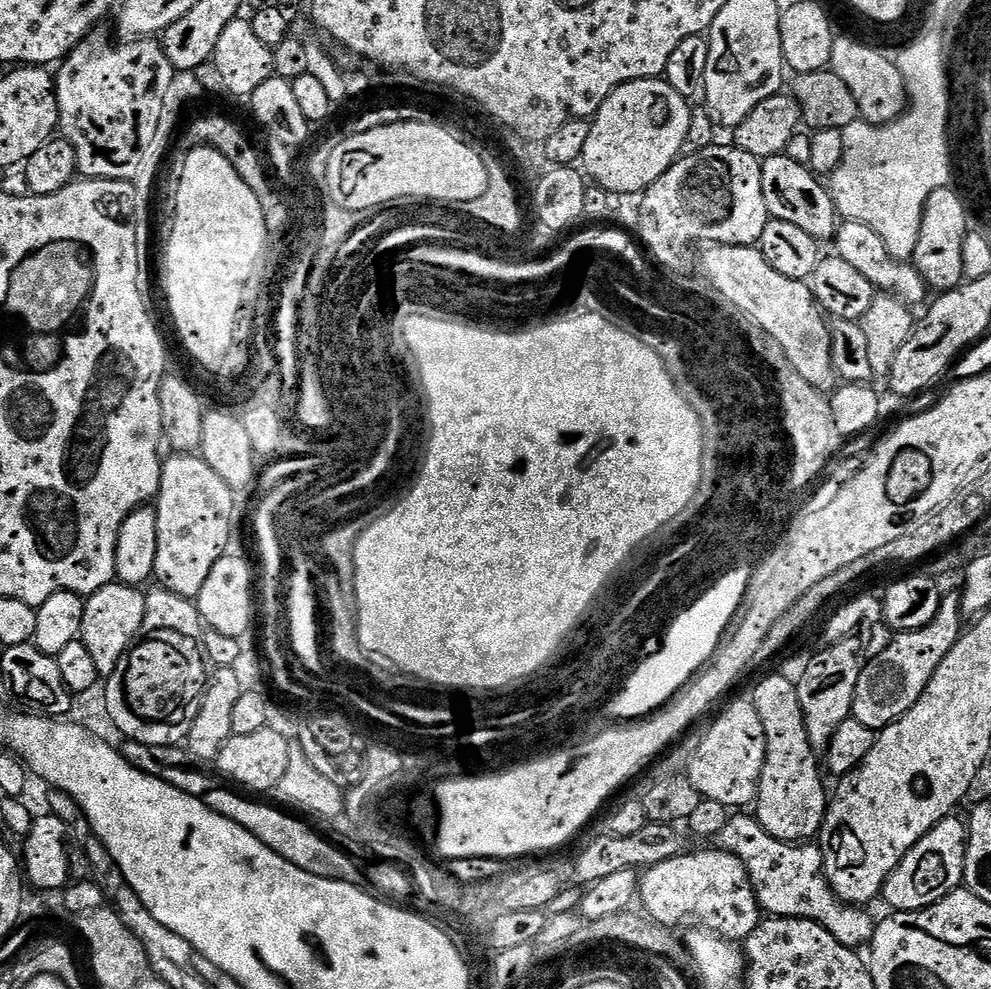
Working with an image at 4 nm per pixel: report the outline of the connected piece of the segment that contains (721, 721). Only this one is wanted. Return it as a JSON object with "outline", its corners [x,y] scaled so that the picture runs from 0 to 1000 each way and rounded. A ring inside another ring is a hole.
{"outline":[[[758,707],[743,708],[718,733],[706,748],[702,761],[692,777],[696,791],[706,800],[707,806],[729,811],[737,819],[751,819],[762,814],[767,798],[769,775],[773,770],[773,742],[769,726]]]}

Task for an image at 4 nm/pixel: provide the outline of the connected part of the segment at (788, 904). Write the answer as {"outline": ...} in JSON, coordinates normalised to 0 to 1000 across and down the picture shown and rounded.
{"outline":[[[743,823],[736,827],[733,835],[729,835],[725,852],[730,860],[741,863],[751,873],[759,899],[763,901],[763,910],[776,927],[796,926],[802,930],[819,930],[823,934],[828,934],[838,944],[842,944],[846,952],[850,952],[855,959],[861,961],[868,961],[871,954],[872,958],[879,956],[880,946],[884,943],[885,931],[880,930],[879,924],[871,917],[855,914],[844,907],[844,901],[840,899],[831,883],[831,859],[826,852],[800,851],[781,847],[759,823]]]}

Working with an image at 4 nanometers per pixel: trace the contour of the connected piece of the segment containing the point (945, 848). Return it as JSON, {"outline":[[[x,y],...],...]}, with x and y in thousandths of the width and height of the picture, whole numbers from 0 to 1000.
{"outline":[[[962,823],[947,831],[947,835],[939,837],[900,881],[890,903],[890,910],[897,914],[900,922],[925,922],[937,918],[973,894],[977,838],[974,830],[967,826]]]}

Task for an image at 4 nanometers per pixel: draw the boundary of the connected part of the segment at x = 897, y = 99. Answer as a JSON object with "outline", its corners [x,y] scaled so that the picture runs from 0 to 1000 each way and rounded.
{"outline":[[[851,34],[845,35],[842,42],[842,51],[840,52],[839,72],[846,75],[846,79],[850,79],[850,83],[854,83],[854,87],[858,87],[858,95],[862,95],[862,99],[868,108],[868,117],[875,121],[878,125],[897,125],[900,121],[905,121],[914,108],[914,94],[912,92],[912,80],[907,69],[904,68],[903,60],[891,57],[884,49],[879,49],[876,44],[867,44],[864,40],[859,40]]]}

